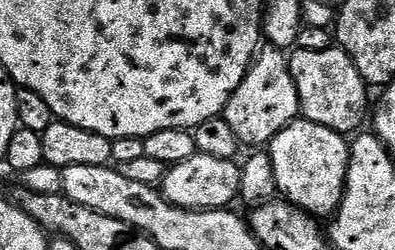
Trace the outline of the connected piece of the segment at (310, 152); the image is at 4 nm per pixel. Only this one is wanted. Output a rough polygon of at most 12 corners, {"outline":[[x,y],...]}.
{"outline":[[300,116],[269,143],[276,191],[319,220],[343,203],[344,135]]}

